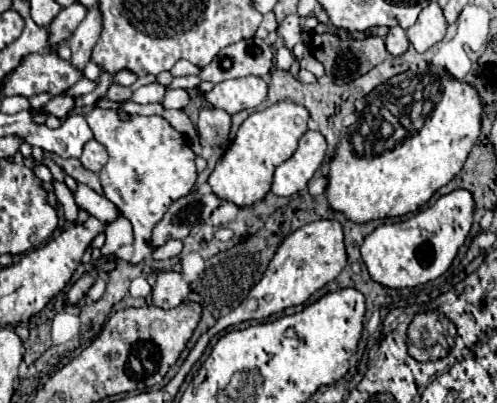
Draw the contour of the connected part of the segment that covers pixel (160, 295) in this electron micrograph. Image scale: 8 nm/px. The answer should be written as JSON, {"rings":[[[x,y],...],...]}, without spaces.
{"rings":[[[160,271],[152,289],[152,303],[160,309],[178,307],[188,295],[188,283],[176,271]]]}

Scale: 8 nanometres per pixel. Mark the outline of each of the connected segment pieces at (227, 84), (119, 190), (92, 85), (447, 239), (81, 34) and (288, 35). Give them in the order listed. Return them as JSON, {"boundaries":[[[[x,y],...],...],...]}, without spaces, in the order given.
{"boundaries":[[[[240,77],[230,79],[214,85],[212,91],[200,91],[194,89],[198,95],[202,95],[212,107],[224,109],[228,115],[234,115],[242,109],[258,107],[268,93],[268,85],[260,77]]],[[[94,107],[86,121],[94,133],[94,139],[100,141],[108,151],[108,163],[100,171],[100,181],[104,195],[118,207],[118,211],[132,221],[134,227],[134,257],[132,263],[138,263],[154,251],[150,245],[154,225],[164,217],[168,207],[188,195],[196,183],[194,151],[188,147],[182,133],[178,133],[164,117],[152,115],[132,115],[120,119],[118,111]]],[[[82,77],[82,81],[78,81],[78,85],[74,85],[74,89],[70,89],[70,93],[66,93],[66,95],[72,95],[72,97],[88,95],[88,93],[92,93],[96,89],[96,85],[98,85],[98,81],[90,81],[90,79]]],[[[458,189],[440,197],[430,209],[424,209],[410,219],[380,225],[364,239],[360,247],[362,261],[370,277],[390,289],[416,287],[440,277],[450,267],[460,245],[470,233],[472,213],[474,201],[470,193]]],[[[96,5],[96,7],[88,9],[88,15],[76,27],[72,37],[68,39],[68,45],[72,49],[72,59],[70,59],[72,65],[78,65],[78,69],[86,67],[100,33],[102,33],[102,11]]],[[[288,15],[278,25],[278,35],[284,39],[288,49],[294,49],[294,45],[300,41],[300,17],[298,15]]]]}

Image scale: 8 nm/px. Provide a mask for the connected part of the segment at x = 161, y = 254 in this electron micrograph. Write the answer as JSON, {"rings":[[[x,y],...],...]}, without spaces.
{"rings":[[[172,239],[172,241],[164,243],[162,247],[158,247],[158,249],[152,253],[152,257],[154,257],[154,259],[172,259],[172,257],[176,257],[180,251],[182,251],[182,241]]]}

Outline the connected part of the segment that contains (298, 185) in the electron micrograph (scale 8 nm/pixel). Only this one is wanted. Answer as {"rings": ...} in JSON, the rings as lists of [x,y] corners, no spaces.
{"rings":[[[306,131],[298,143],[296,153],[274,171],[272,193],[290,197],[306,187],[316,169],[322,165],[326,141],[318,131]]]}

